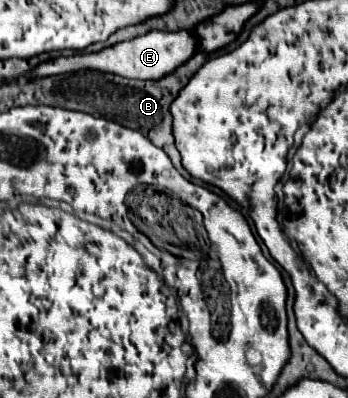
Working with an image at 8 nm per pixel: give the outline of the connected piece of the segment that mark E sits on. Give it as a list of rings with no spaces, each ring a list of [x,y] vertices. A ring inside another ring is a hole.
[[[153,30],[145,36],[133,38],[129,42],[115,44],[111,48],[105,48],[95,54],[81,54],[81,56],[67,56],[67,58],[53,58],[47,62],[41,62],[31,70],[27,78],[43,78],[43,76],[53,76],[53,74],[65,74],[81,68],[91,68],[91,70],[107,70],[111,74],[119,74],[123,78],[137,78],[137,80],[157,80],[167,76],[171,70],[175,70],[179,64],[187,62],[195,54],[195,42],[191,42],[191,32],[181,30],[179,34],[171,32],[161,32]]]

